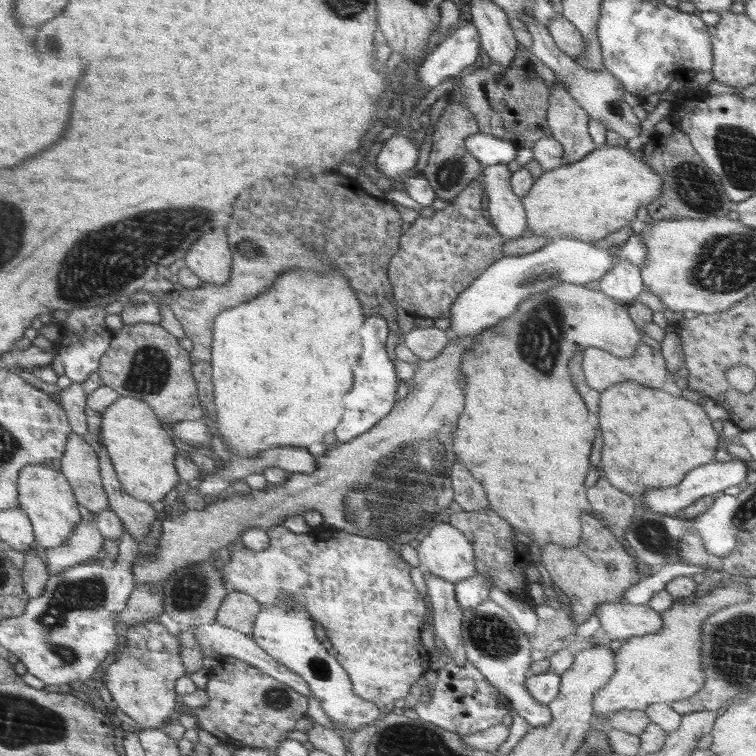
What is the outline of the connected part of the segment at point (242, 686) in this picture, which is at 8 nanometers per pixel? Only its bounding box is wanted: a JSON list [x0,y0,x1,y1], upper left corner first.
[180,655,308,750]

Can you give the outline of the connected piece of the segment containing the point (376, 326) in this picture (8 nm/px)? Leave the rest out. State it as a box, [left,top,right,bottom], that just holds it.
[334,316,396,443]

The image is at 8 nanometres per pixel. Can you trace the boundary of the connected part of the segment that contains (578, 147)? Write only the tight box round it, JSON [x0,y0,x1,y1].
[547,78,598,164]

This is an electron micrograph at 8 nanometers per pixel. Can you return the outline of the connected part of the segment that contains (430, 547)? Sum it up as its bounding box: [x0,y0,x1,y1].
[416,523,476,582]

